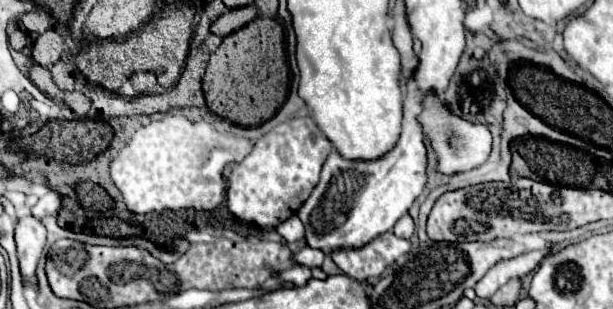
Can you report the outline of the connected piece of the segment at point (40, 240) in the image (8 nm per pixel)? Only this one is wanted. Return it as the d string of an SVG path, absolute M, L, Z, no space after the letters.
M24 217L16 225L16 247L18 247L18 261L20 273L30 287L36 289L36 265L42 257L42 249L46 245L46 229L34 217Z

